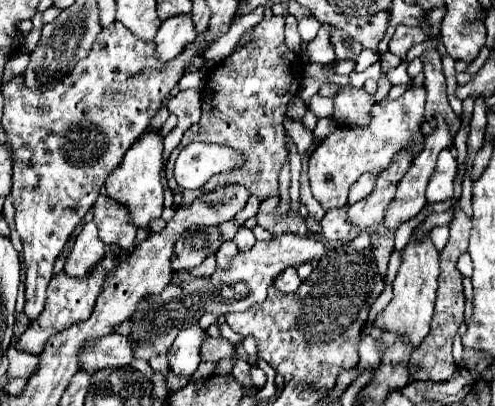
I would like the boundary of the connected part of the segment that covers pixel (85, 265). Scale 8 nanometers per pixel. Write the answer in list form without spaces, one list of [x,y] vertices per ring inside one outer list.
[[[93,221],[85,223],[81,233],[77,235],[77,241],[71,249],[71,253],[65,259],[65,273],[71,277],[87,277],[99,259],[105,255],[105,243],[97,235],[97,227]]]

